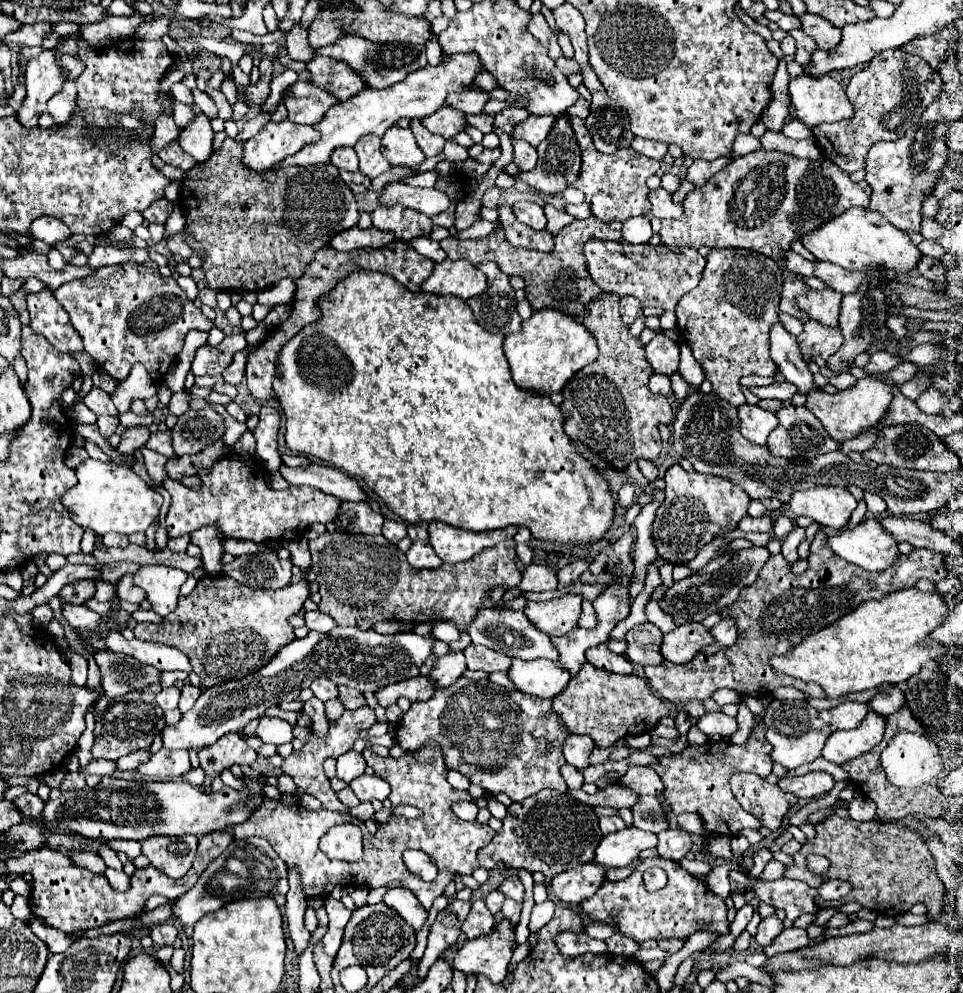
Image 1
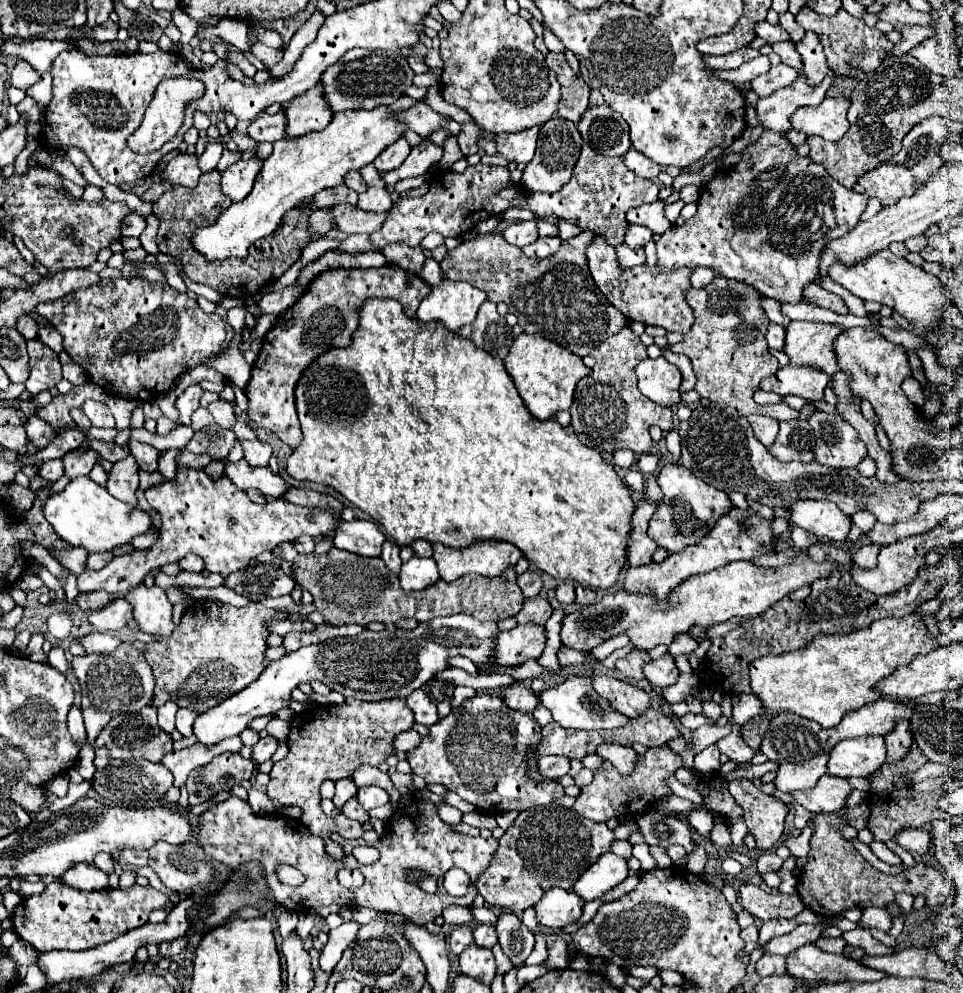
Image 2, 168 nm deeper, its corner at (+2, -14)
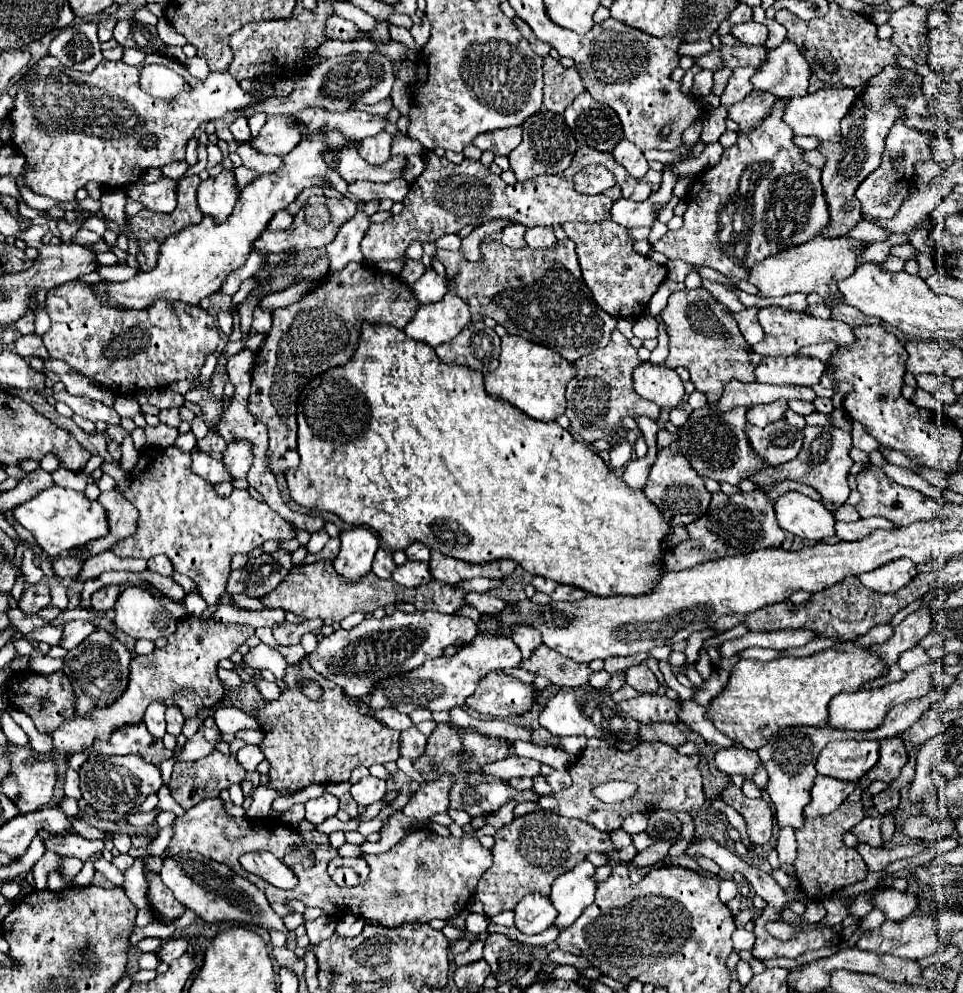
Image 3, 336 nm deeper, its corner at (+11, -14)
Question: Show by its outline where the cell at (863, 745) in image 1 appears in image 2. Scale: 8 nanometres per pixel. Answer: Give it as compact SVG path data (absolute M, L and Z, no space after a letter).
M854 737L840 741L828 759L828 773L836 777L868 777L886 759L884 737Z

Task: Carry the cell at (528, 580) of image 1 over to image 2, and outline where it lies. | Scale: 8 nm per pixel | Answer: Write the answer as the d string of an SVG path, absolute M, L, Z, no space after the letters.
M530 597L524 601L524 609L514 619L518 625L534 623L534 625L544 627L550 615L552 615L552 605L544 597Z

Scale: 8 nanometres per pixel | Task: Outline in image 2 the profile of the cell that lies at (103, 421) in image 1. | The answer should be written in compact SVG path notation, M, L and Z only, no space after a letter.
M78 449L70 451L63 456L64 475L68 479L76 479L82 475L88 475L92 465L98 461L98 453L96 451L83 452Z

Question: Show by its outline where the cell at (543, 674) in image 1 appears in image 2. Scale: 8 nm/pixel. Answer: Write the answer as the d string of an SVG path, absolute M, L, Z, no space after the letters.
M568 677L564 683L542 691L540 701L544 707L550 709L554 721L562 725L564 729L576 729L576 731L594 731L594 729L614 729L626 725L630 719L622 715L620 711L614 711L606 699L602 699L594 687L590 677Z

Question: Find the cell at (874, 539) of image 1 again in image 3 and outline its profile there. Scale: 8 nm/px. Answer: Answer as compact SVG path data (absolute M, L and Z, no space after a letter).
M895 559L869 573L859 575L859 581L863 583L863 587L885 595L901 589L915 575L917 575L917 567L911 563L911 559Z

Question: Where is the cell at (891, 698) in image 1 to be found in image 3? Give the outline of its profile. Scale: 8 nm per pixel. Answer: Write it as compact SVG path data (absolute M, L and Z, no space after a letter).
M889 737L881 741L881 757L877 765L859 779L859 787L867 787L871 781L885 781L891 783L895 777L899 777L903 765L907 763L907 747L899 737Z

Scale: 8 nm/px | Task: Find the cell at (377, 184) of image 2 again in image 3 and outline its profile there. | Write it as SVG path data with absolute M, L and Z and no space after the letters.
M357 201L357 213L353 219L349 219L337 233L337 237L325 247L327 257L331 261L331 269L345 267L345 263L351 261L363 261L365 257L361 255L359 243L365 235L365 229L371 225L369 215L363 211L365 201Z

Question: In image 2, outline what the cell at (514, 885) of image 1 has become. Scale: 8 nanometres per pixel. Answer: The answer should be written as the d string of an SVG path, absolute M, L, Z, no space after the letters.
M502 911L498 915L496 933L498 933L498 943L512 961L512 965L522 967L534 947L534 935L522 925L522 921L514 913L508 911Z

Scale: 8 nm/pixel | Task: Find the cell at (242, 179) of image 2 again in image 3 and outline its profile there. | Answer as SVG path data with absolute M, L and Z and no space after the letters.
M223 169L217 177L209 177L199 185L197 203L203 215L225 219L239 199L239 185L233 169Z

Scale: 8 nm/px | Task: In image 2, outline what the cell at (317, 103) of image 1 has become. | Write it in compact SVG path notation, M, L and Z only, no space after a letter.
M280 111L280 113L276 113L276 115L262 113L262 115L258 115L258 119L254 119L254 121L248 125L246 133L248 133L248 137L252 137L252 139L258 141L258 143L262 143L262 141L274 143L274 141L282 139L282 135L284 135L284 125L286 125L286 115L284 115L284 111Z

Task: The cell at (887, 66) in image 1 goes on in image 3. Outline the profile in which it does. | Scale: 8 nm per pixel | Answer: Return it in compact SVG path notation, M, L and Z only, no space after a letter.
M887 65L883 67L881 73L873 75L869 83L861 87L861 93L849 113L841 121L841 141L839 143L819 143L819 153L827 159L825 167L821 169L825 183L825 199L829 203L829 213L831 213L831 223L829 231L825 231L823 237L837 237L837 235L847 235L859 221L861 221L861 205L855 199L855 189L859 183L881 165L881 157L885 151L885 137L889 133L889 127L901 117L903 107L895 105L895 97L913 97L921 93L923 87L923 77L911 69L897 67L897 65Z

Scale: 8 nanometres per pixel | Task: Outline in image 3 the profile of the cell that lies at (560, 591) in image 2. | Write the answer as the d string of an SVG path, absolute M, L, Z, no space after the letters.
M535 577L531 583L533 583L533 587L535 587L537 591L547 593L547 595L551 595L551 593L557 589L557 583L555 583L555 581L549 581L549 579L545 579L545 577Z

